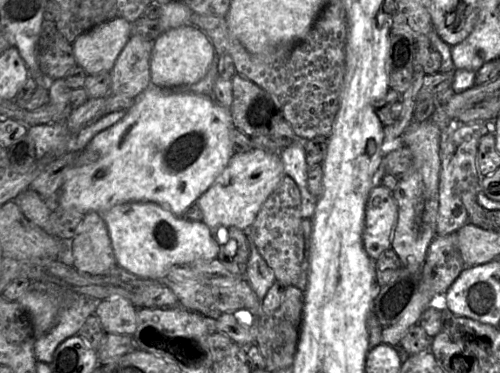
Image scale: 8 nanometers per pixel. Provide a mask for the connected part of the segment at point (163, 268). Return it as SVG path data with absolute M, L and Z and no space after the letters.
M153 202L118 204L102 214L111 240L116 264L142 279L159 280L178 265L217 258L218 248L204 222L175 216Z

